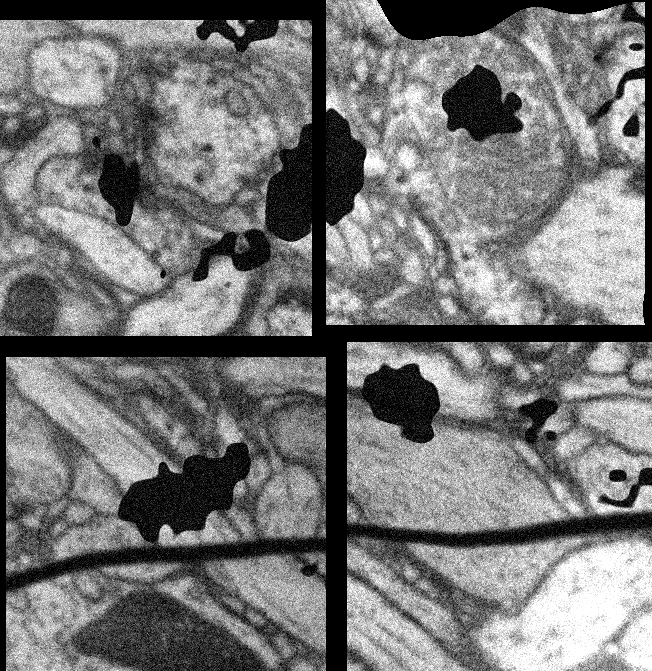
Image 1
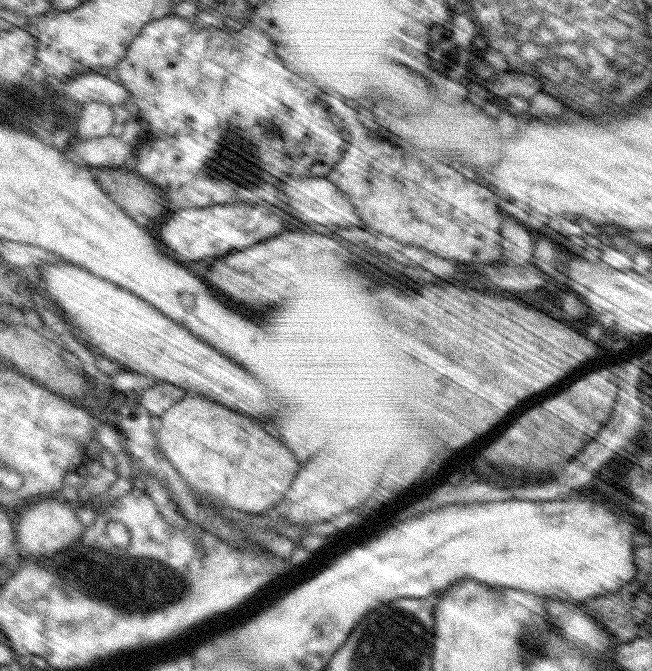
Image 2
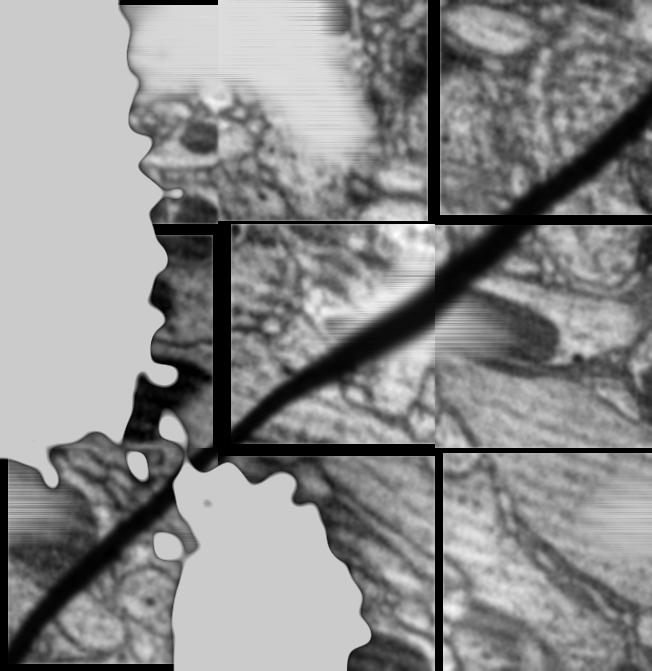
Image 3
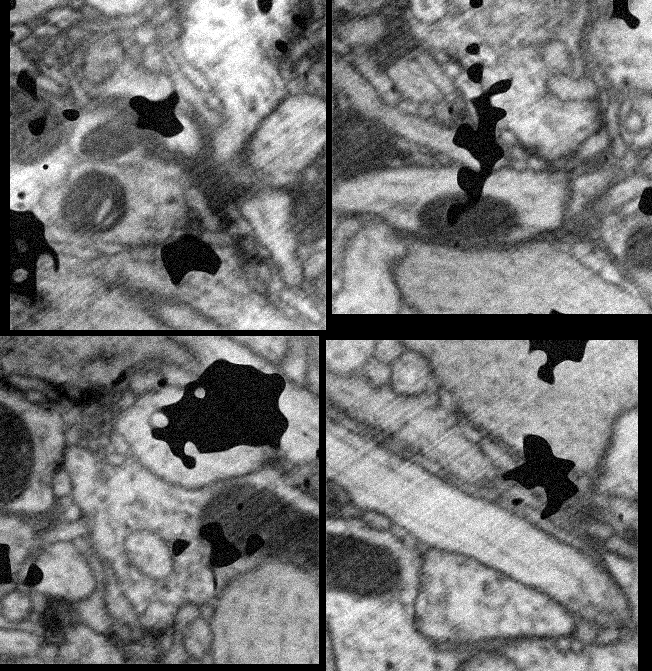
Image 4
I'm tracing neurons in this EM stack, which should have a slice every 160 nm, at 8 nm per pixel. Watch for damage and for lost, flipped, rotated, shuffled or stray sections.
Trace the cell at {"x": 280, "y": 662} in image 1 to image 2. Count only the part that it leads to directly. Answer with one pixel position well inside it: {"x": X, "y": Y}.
{"x": 110, "y": 626}

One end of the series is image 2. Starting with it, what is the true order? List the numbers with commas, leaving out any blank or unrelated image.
2, 1, 4, 3

